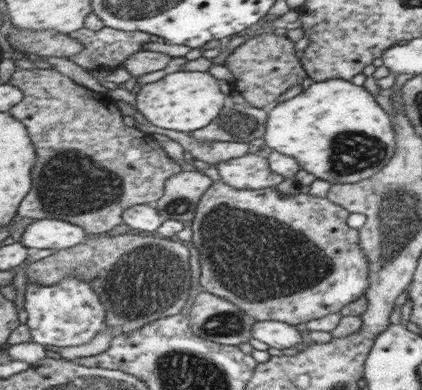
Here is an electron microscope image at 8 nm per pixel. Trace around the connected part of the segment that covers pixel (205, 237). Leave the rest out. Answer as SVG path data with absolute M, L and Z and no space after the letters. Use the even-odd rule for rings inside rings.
M221 180L213 181L201 198L196 202L196 215L188 222L193 232L190 243L198 252L200 266L200 284L203 291L224 298L234 304L239 310L246 312L253 320L276 320L290 325L309 322L327 314L337 313L345 304L353 302L364 294L368 288L368 260L365 252L359 245L359 233L355 228L348 228L345 224L348 211L341 205L333 204L326 197L313 198L309 193L297 193L295 195L281 195L275 187L261 188L257 190L237 190Z

